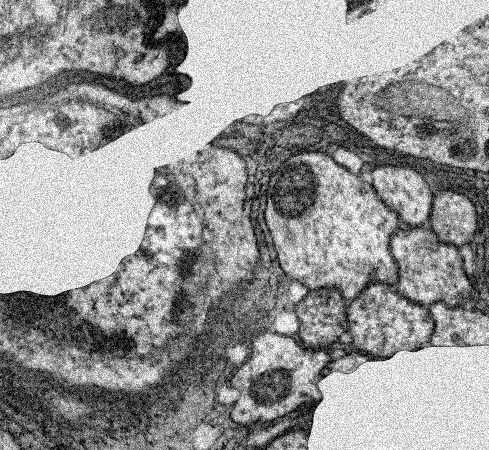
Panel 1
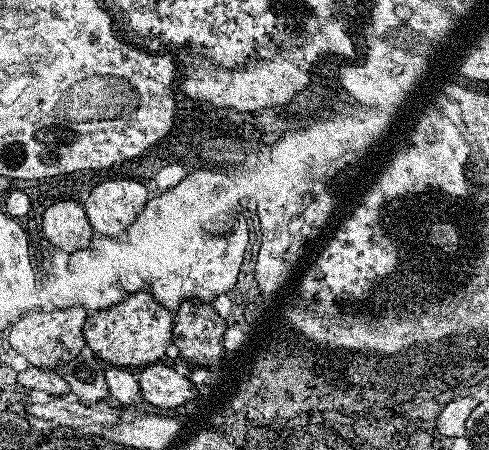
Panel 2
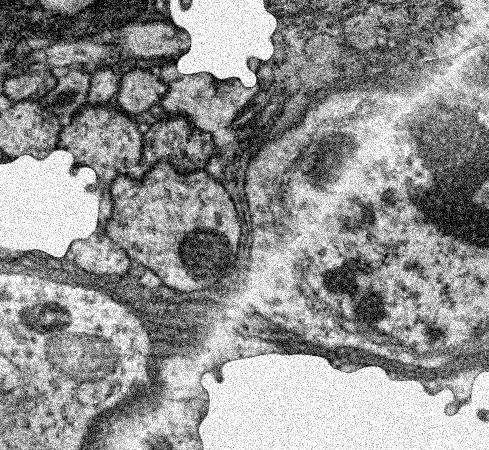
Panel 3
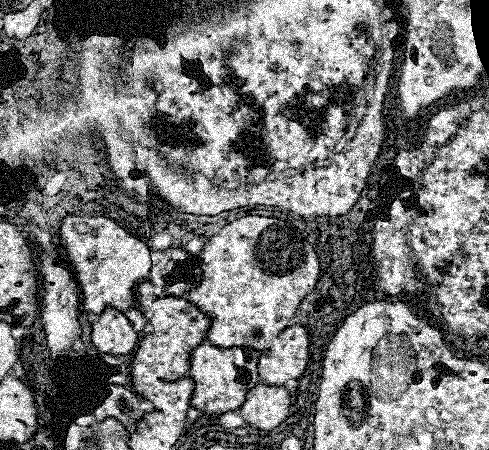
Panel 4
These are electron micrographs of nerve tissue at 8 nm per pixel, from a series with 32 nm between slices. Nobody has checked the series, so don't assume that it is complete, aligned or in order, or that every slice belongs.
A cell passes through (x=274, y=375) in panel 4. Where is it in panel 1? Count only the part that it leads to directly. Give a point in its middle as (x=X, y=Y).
(x=406, y=192)

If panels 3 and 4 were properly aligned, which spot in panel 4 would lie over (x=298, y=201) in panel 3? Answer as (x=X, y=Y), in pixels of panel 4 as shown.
(x=221, y=161)

